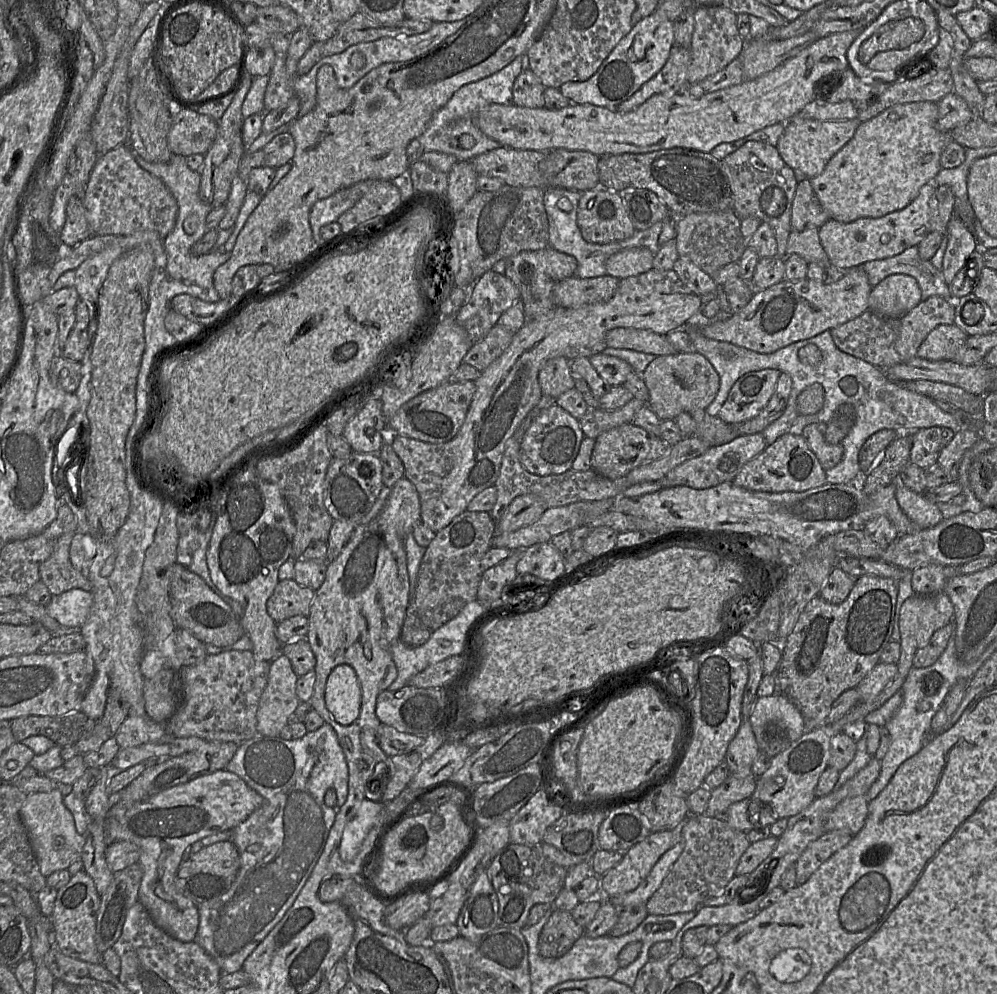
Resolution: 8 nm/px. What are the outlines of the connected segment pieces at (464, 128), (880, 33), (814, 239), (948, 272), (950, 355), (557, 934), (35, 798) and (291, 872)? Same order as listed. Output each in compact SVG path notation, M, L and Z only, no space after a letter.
M522 56L516 57L511 63L498 72L462 86L450 100L439 109L425 131L417 138L424 152L442 152L454 155L458 161L470 161L486 152L502 147L496 140L485 135L477 126L479 112L490 104L513 104L513 84L522 72Z
M914 16L891 20L861 44L858 58L861 63L867 65L878 52L904 49L919 43L924 33L923 21Z
M813 227L804 231L791 231L789 234L786 255L797 254L804 258L807 263L817 263L819 265L830 265L829 258L823 249L819 228Z
M953 211L948 222L948 244L943 257L942 273L950 285L956 274L964 267L969 255L978 247L975 236Z
M955 324L939 325L921 343L916 356L928 360L952 360L967 337Z
M554 910L539 935L540 955L545 958L562 957L583 935L584 927L574 920L570 912Z
M61 788L50 792L28 794L20 810L22 823L36 856L40 872L47 877L55 871L67 869L73 862L80 860L86 837L78 833L72 813L63 803Z
M324 723L318 730L307 732L296 740L257 735L244 741L225 770L237 774L263 798L262 805L233 828L231 841L239 853L239 869L234 882L226 892L197 904L199 925L194 941L215 960L221 972L232 973L242 969L246 958L283 919L310 877L337 812L326 806L324 795L327 790L334 789L337 806L345 803L348 766L335 730Z

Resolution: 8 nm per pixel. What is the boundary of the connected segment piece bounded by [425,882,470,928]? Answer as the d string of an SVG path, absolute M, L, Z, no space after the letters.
M449 882L445 893L431 900L429 910L425 915L431 927L456 924L469 890L458 882Z

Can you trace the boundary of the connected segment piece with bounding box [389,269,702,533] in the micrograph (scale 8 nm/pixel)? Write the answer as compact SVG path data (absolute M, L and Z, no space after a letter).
M650 270L637 276L619 280L613 296L605 301L576 308L556 307L542 319L528 320L514 333L508 348L476 379L476 391L464 423L450 441L441 444L426 443L402 435L389 434L390 444L404 465L404 477L416 487L421 503L421 519L435 533L445 528L456 516L467 510L471 500L486 488L494 486L499 474L506 442L514 435L524 419L542 397L538 374L543 364L556 357L573 360L602 353L607 348L605 335L614 328L650 330L666 336L683 327L700 310L702 299L693 293L671 270Z

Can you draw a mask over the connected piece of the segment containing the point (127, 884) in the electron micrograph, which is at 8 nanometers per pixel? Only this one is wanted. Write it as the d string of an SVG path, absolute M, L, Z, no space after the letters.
M139 862L134 863L113 874L113 878L101 895L101 904L98 910L95 929L95 942L98 951L102 954L101 964L114 976L118 977L121 970L121 961L112 949L119 939L129 909L139 901L139 888L143 877L143 868Z

